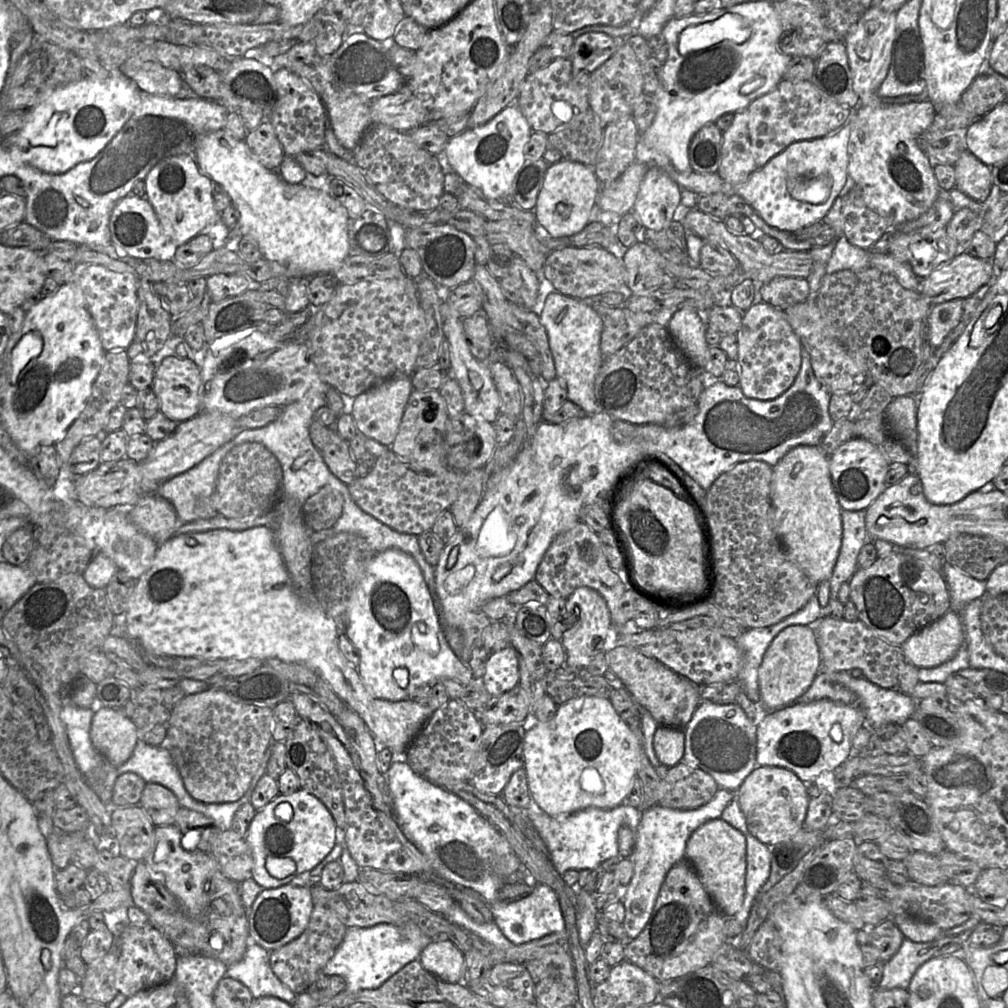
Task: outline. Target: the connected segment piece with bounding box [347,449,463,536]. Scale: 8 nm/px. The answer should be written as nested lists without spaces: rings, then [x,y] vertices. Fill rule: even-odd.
[[[390,449],[376,458],[370,473],[355,479],[347,485],[355,503],[366,513],[386,524],[395,531],[419,536],[430,531],[437,518],[457,500],[463,472],[449,469],[445,474],[433,475],[425,471],[415,470],[409,463],[402,461]]]

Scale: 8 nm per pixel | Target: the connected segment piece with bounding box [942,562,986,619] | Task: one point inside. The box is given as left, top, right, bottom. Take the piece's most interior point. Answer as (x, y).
(962, 588)

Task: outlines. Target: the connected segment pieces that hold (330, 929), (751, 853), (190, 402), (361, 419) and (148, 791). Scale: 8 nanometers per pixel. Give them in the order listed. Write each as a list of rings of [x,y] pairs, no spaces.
[[[314,905],[310,921],[304,932],[279,949],[270,951],[270,965],[279,980],[296,995],[313,988],[318,974],[335,955],[346,935],[348,927],[335,911]]]
[[[747,827],[747,872],[745,895],[741,909],[734,918],[743,926],[746,924],[753,903],[770,875],[770,847],[755,838]]]
[[[173,353],[162,358],[156,366],[151,388],[159,401],[160,412],[175,423],[191,419],[202,411],[201,369],[189,357],[181,358]]]
[[[396,377],[378,383],[351,400],[346,412],[349,412],[355,421],[357,435],[391,447],[397,436],[405,407],[413,390],[411,377]]]
[[[156,783],[146,784],[139,806],[147,813],[155,827],[174,825],[176,815],[181,808],[176,795]]]

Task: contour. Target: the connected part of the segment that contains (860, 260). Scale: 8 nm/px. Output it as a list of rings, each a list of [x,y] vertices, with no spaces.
[[[844,235],[840,236],[827,263],[826,274],[841,270],[860,271],[870,267],[869,252],[852,245]]]

